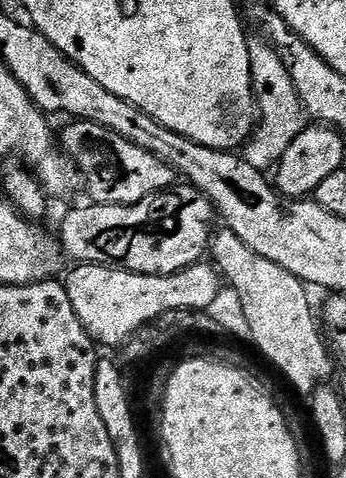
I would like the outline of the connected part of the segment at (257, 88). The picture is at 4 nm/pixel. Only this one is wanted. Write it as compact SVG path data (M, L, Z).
M263 39L249 44L250 75L252 76L252 95L258 110L258 131L253 132L242 149L242 156L250 167L261 171L271 170L286 155L286 147L302 135L306 127L306 114L294 85L290 83L290 73L282 67L282 61Z

